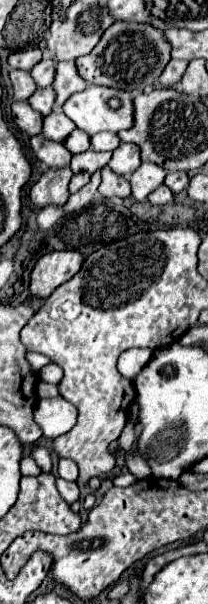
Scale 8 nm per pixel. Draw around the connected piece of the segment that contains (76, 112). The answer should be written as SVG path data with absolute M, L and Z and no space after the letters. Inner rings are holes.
M87 85L83 91L71 95L65 101L63 113L87 135L95 135L99 131L117 133L121 129L133 127L133 99L131 99L129 91L121 91L121 89L111 89L111 87L101 87L101 85ZM111 99L113 99L113 107L109 105Z

